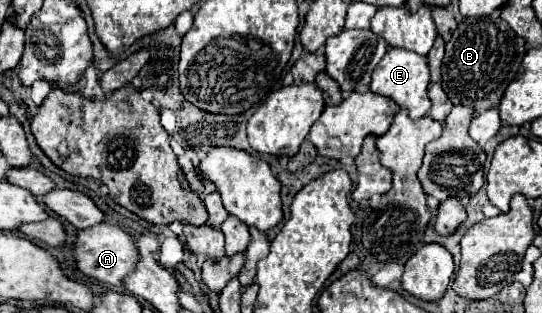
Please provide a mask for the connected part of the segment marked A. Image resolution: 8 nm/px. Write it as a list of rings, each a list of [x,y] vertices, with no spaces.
[[[102,222],[100,226],[92,226],[92,230],[78,232],[74,258],[76,258],[78,268],[86,276],[92,276],[92,278],[106,282],[106,284],[112,284],[112,286],[122,286],[124,278],[128,274],[132,274],[132,270],[136,270],[140,252],[138,252],[138,246],[136,246],[132,234],[128,234],[120,226],[112,226],[112,224]]]

